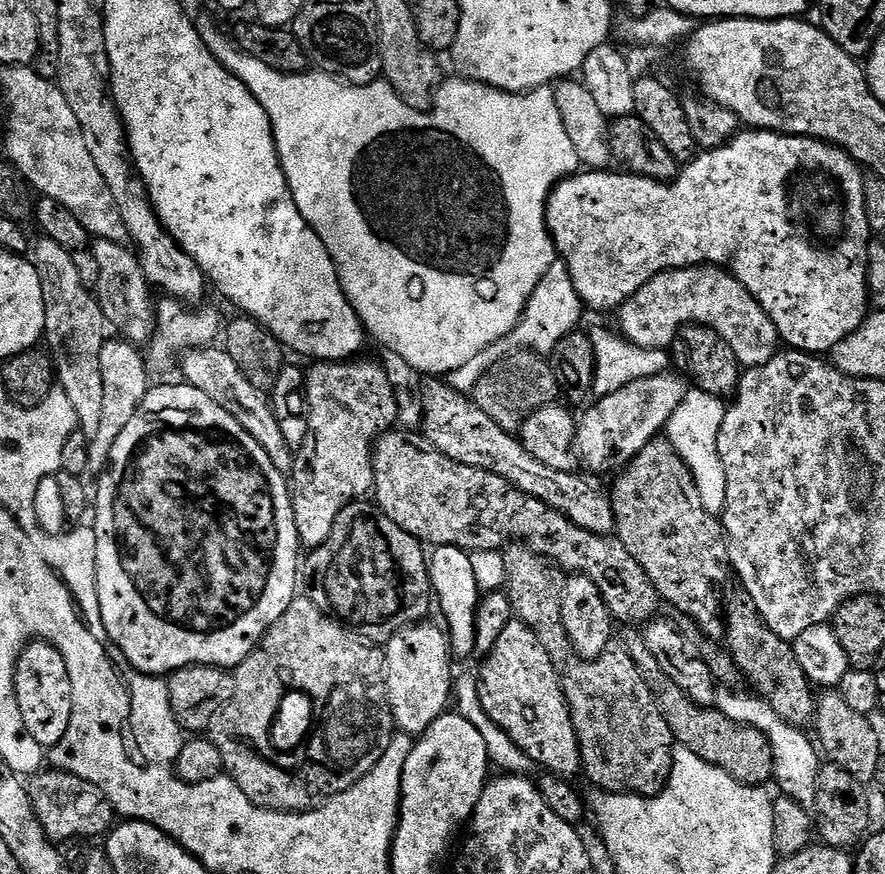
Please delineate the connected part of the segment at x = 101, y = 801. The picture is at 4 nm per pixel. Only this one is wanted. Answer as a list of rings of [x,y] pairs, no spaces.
[[[41,771],[28,784],[29,796],[39,821],[42,822],[47,836],[54,842],[68,840],[76,836],[105,835],[116,822],[116,811],[106,800],[104,792],[93,783],[80,779],[71,771]]]

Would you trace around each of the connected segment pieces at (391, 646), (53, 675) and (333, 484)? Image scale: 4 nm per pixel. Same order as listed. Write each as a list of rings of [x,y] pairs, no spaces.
[[[428,623],[409,624],[398,630],[384,648],[392,718],[403,735],[413,738],[418,738],[438,717],[444,715],[454,692],[454,655],[449,648],[449,639],[439,623]]]
[[[33,640],[20,651],[16,663],[16,697],[28,736],[46,750],[52,750],[55,744],[63,745],[72,717],[72,675],[66,670],[66,658],[53,644]]]
[[[353,358],[339,362],[316,362],[308,368],[304,390],[309,400],[309,428],[302,446],[293,457],[292,488],[296,497],[292,500],[292,520],[296,523],[295,539],[304,550],[325,547],[334,530],[338,514],[348,504],[363,501],[373,491],[376,479],[372,469],[374,445],[385,432],[397,423],[400,406],[398,395],[392,389],[392,380],[380,364],[365,358]]]

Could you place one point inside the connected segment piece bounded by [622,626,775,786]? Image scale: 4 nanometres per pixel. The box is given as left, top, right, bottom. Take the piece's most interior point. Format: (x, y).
(745, 753)

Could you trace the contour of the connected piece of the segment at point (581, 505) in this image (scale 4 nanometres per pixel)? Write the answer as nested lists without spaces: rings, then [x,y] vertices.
[[[432,378],[427,383],[428,385],[424,388],[424,398],[422,397],[422,434],[439,452],[446,454],[446,458],[450,458],[462,466],[474,466],[478,470],[498,474],[498,478],[506,478],[506,482],[513,484],[522,494],[546,502],[548,508],[558,510],[567,520],[574,522],[584,530],[590,530],[599,536],[610,536],[615,533],[616,518],[611,499],[605,493],[603,496],[590,481],[583,480],[576,472],[553,470],[552,467],[545,466],[543,462],[538,462],[538,458],[534,458],[534,454],[530,454],[530,450],[526,450],[519,435],[502,430],[502,426],[498,426],[498,422],[494,418],[490,418],[486,410],[480,409],[471,398],[452,388],[448,382],[440,378]]]

